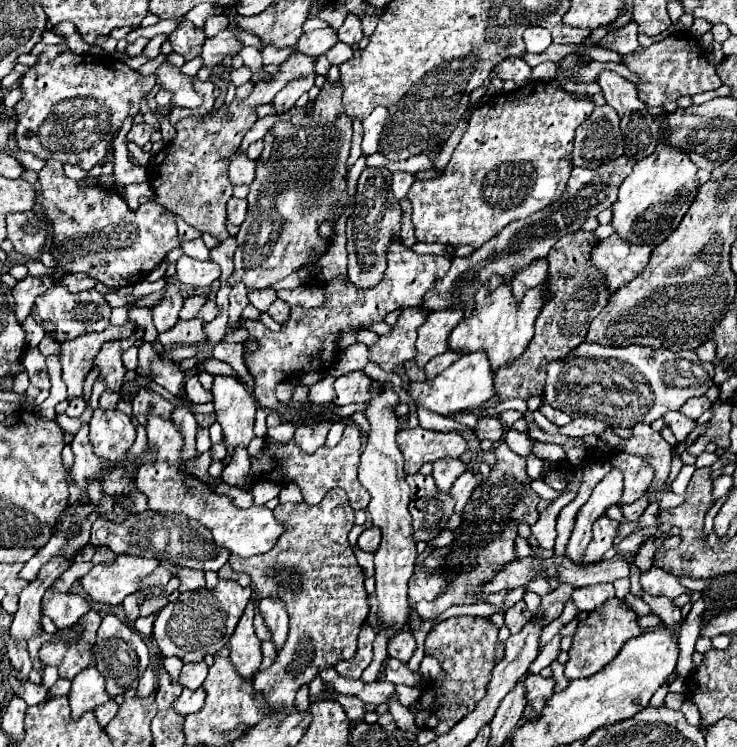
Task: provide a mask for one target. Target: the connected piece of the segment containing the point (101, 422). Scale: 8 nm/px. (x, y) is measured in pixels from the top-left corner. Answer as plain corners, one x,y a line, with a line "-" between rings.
97,408
89,420
89,440
103,462
121,460
135,442
135,426
129,416
117,410

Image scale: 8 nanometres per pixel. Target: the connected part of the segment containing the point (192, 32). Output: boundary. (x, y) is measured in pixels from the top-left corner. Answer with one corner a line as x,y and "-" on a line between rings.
185,20
169,34
169,42
177,54
181,54
185,60
193,60
201,54
205,34
201,28
195,28
191,22

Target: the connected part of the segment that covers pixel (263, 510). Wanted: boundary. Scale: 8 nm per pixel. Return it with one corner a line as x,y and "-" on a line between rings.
149,414
147,416
147,438
149,438
149,444
157,448
157,462
147,464
145,468
139,468
137,488
147,496
151,510
185,514
193,520
199,520
213,532
213,538
219,546
243,558
265,554
275,546
275,542
281,538
285,528
283,524
275,520
273,510
269,510
267,506
255,506
255,504
247,510
237,508
227,494
215,492
209,484
201,482
195,474
187,474
185,470
181,470
181,466
185,464
185,460
181,458
183,434
175,428
171,418
165,420
161,416

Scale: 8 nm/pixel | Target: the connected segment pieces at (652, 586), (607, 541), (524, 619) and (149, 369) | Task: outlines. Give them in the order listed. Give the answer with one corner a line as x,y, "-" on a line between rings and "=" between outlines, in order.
655,566
649,572
641,574
641,586
651,596
677,598
681,594
691,594
691,590
687,590
685,586
681,586
681,582
673,574
665,572
661,568
655,568
=
607,516
597,520
593,524
593,538
591,538
587,550
583,552
583,560
585,562
599,562
603,558
603,554
607,550
611,550
617,532
619,532
619,522
617,520
611,520
=
521,600
515,608
511,608
511,610
505,612
505,626
511,630
511,634
517,634
517,632
521,632
521,628
523,628
531,618
533,618
531,610
529,610
527,604
=
145,342
139,348
139,366
137,366
135,374
151,378
155,384
163,386
167,392
171,392
175,396
185,394
185,386
183,386
185,374
179,370
179,366
175,362
161,358
153,350
153,344
149,344
149,342

